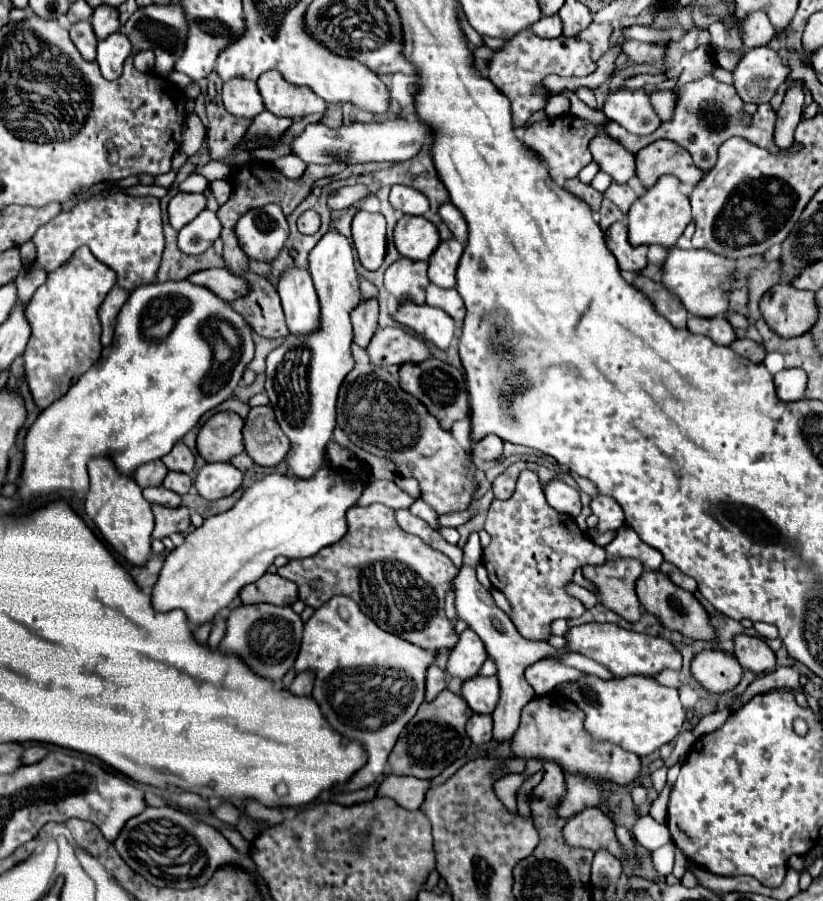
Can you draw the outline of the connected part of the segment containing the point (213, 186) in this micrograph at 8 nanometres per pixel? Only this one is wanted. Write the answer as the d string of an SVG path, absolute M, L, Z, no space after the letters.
M215 180L210 183L210 189L217 202L222 205L226 203L232 192L232 185L228 180Z

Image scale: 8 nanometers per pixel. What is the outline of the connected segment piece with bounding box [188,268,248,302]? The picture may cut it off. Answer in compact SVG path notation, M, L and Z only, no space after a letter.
M210 268L210 270L198 270L188 276L192 284L200 284L208 290L212 290L218 298L230 302L236 300L238 296L244 296L248 292L248 284L228 272L226 268Z

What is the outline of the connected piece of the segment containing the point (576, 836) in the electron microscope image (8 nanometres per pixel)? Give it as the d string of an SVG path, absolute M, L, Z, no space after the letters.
M586 806L582 812L568 818L562 836L564 844L570 848L588 848L594 852L608 850L620 864L630 864L630 858L616 838L614 820L608 818L600 808Z

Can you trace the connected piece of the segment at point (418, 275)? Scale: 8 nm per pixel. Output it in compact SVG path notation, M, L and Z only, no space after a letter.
M398 258L394 264L388 266L388 270L384 274L384 286L390 294L396 296L396 300L400 304L404 304L404 302L424 304L426 302L426 288L430 286L426 268L428 268L426 262L416 262L416 260L410 260L410 258Z

